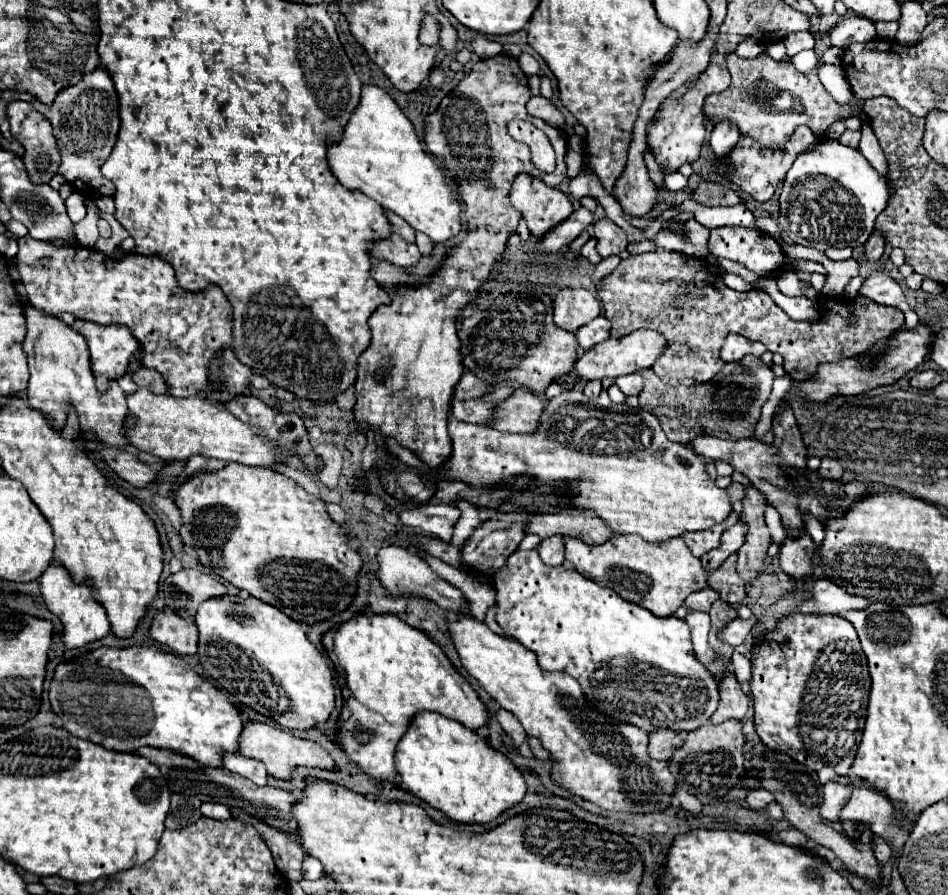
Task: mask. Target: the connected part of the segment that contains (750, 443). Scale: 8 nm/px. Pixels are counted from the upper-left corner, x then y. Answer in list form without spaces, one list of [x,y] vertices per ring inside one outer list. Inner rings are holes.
[[[781,402],[777,406],[777,412],[773,416],[773,434],[775,440],[771,446],[757,442],[755,438],[749,440],[719,440],[713,436],[699,436],[695,442],[689,442],[691,448],[701,454],[707,460],[723,460],[731,464],[737,472],[741,472],[753,486],[757,486],[769,504],[773,504],[779,514],[785,530],[791,534],[799,534],[803,530],[803,512],[811,512],[821,522],[827,518],[841,516],[857,498],[867,494],[867,486],[863,482],[835,482],[825,480],[817,472],[811,472],[807,468],[807,450],[801,440],[801,432],[797,428],[793,410],[787,402]]]

